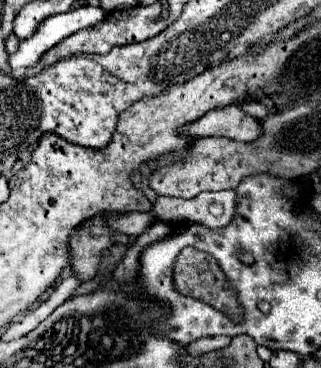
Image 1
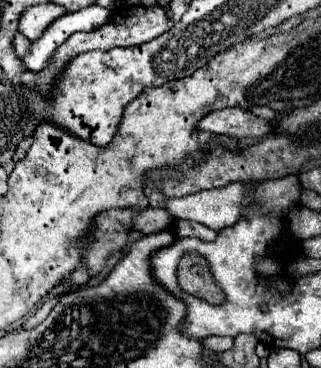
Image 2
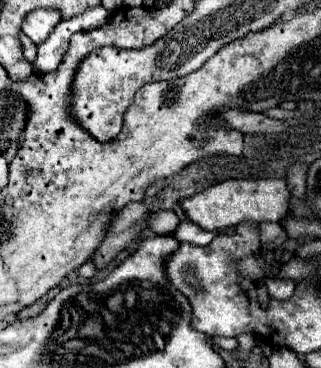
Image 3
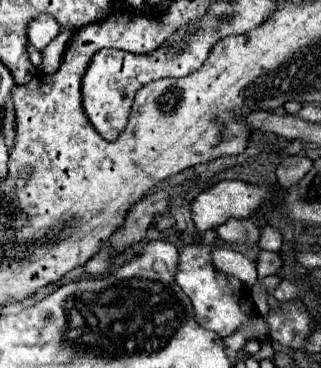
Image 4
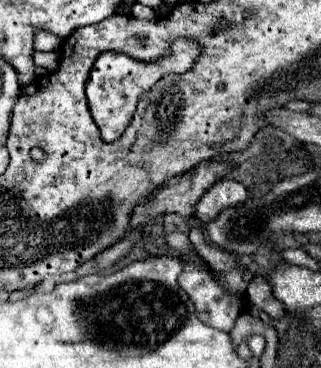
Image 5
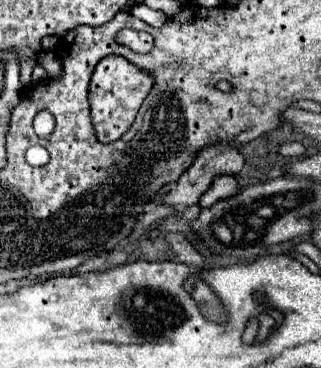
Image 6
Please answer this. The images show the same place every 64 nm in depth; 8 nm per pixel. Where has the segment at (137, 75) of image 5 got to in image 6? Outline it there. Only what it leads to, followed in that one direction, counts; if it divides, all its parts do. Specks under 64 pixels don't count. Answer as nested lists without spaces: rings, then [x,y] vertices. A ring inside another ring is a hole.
[[[106,56],[96,64],[88,88],[88,100],[92,110],[92,122],[94,128],[98,130],[100,142],[116,142],[132,126],[142,100],[150,94],[152,84],[154,84],[152,72],[136,68],[122,56]]]

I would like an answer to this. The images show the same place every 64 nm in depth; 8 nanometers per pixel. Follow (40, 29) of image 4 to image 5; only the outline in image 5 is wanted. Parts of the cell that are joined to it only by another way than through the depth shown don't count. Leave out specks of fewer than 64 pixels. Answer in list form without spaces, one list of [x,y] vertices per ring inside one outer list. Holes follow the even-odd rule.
[[[40,30],[36,32],[36,50],[40,52],[48,52],[48,50],[54,50],[60,46],[60,38],[48,30]]]

